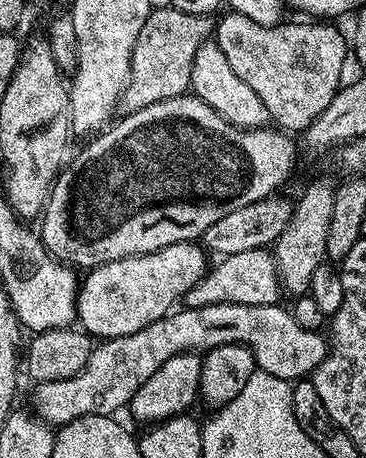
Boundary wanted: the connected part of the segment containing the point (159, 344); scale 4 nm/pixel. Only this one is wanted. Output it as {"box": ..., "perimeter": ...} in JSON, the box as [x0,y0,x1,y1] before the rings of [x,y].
{"box":[31,303,330,427],"perimeter":[[[214,303],[206,307],[187,307],[177,308],[168,316],[142,327],[142,331],[134,331],[134,335],[122,335],[121,337],[110,337],[101,340],[95,346],[86,363],[86,367],[78,375],[70,379],[58,379],[57,381],[42,381],[35,386],[36,390],[32,393],[31,412],[35,413],[40,420],[47,422],[48,425],[59,427],[70,423],[79,417],[86,415],[102,415],[110,417],[119,414],[119,409],[131,406],[134,391],[166,363],[166,359],[174,359],[174,355],[183,353],[200,353],[214,347],[222,347],[226,343],[238,343],[245,345],[256,360],[256,367],[259,372],[269,373],[278,379],[295,383],[311,375],[318,363],[326,359],[330,345],[323,332],[307,329],[294,319],[291,308],[283,304],[274,305],[247,305],[246,303]]]}

